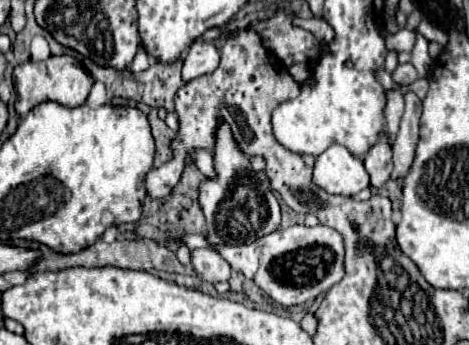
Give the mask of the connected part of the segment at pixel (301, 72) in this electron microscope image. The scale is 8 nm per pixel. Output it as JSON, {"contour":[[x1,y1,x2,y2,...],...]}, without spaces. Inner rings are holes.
{"contour":[[293,64,293,66,289,66,289,74,293,76,295,82,301,84,309,78,309,68,307,68,307,64]]}

